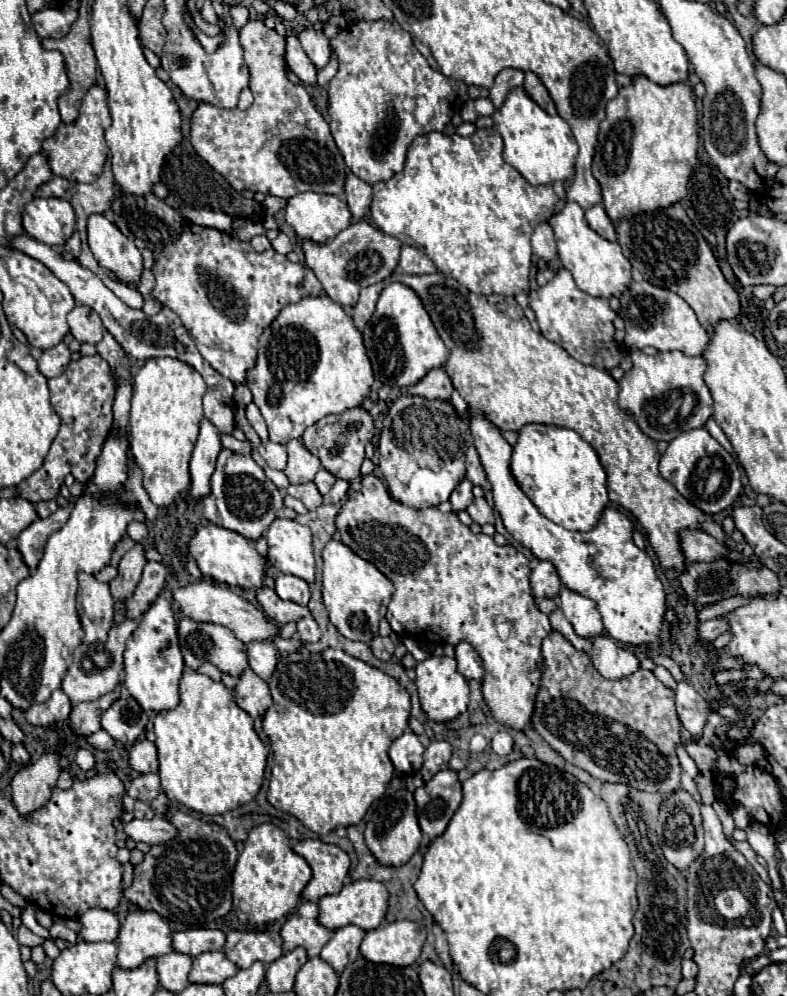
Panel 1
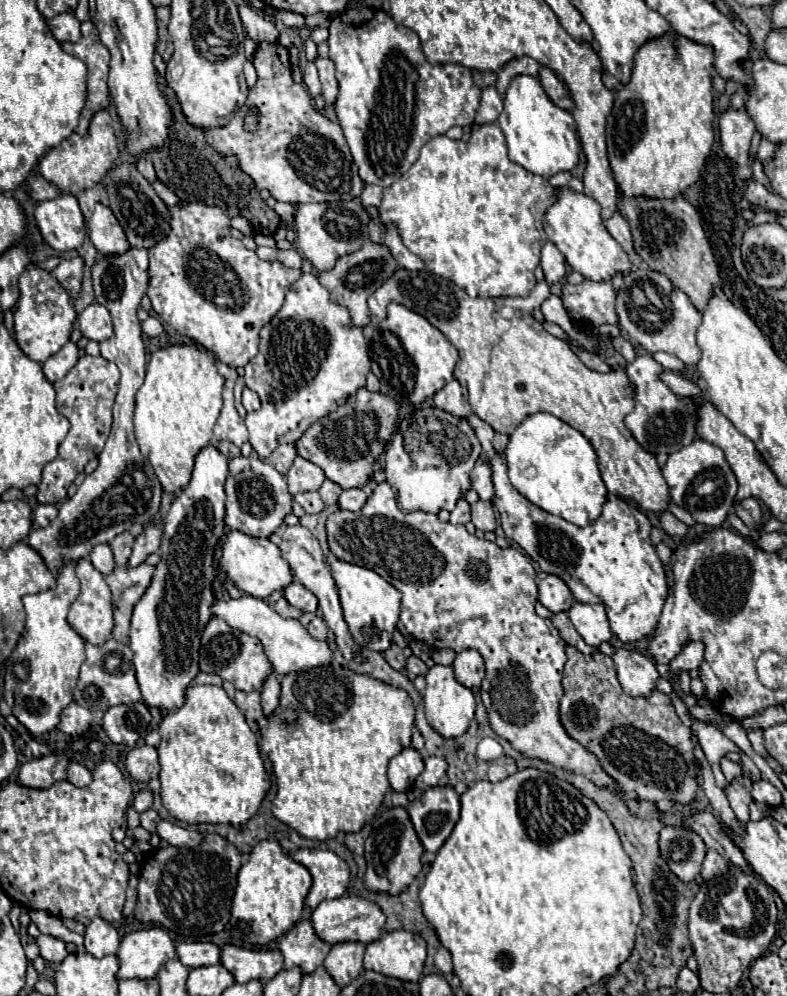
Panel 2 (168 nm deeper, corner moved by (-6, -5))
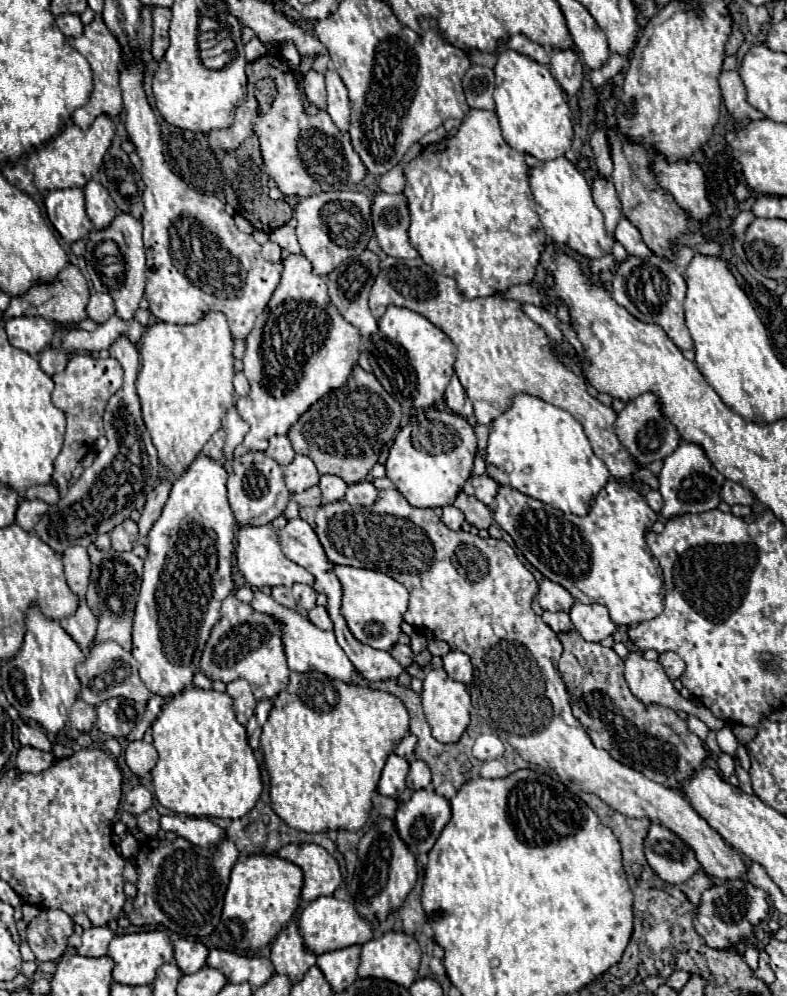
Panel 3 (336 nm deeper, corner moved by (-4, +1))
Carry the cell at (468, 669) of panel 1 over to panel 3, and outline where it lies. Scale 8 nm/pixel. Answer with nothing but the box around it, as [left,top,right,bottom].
[443,651,473,685]

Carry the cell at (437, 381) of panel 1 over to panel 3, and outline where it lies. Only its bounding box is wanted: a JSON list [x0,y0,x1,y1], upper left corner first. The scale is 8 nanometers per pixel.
[445,375,473,417]

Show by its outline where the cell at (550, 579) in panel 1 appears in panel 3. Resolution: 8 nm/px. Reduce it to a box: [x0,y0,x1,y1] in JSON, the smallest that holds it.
[537,579,575,613]

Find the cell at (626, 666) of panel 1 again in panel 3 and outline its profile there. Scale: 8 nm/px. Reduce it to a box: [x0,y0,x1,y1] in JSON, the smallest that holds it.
[625,653,725,731]

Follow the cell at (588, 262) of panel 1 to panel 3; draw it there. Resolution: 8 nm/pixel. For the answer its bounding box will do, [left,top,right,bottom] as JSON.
[529,157,613,259]

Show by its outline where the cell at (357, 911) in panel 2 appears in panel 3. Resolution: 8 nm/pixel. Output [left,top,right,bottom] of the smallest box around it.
[297,897,373,955]

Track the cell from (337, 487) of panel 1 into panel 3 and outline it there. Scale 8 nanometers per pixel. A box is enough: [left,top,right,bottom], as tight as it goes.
[345,481,379,507]

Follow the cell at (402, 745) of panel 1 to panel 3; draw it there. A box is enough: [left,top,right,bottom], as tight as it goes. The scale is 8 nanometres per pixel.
[377,753,409,799]

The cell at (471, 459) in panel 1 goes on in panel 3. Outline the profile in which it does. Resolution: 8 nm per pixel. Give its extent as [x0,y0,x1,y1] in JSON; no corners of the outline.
[471,477,499,505]

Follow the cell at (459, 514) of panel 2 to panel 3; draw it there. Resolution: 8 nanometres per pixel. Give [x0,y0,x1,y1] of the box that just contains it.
[441,507,465,531]

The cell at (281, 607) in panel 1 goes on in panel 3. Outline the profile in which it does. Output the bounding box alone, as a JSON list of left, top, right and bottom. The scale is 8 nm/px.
[271,587,295,609]

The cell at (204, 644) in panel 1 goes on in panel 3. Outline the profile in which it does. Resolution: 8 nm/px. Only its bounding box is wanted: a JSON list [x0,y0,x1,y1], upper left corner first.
[199,595,289,701]

